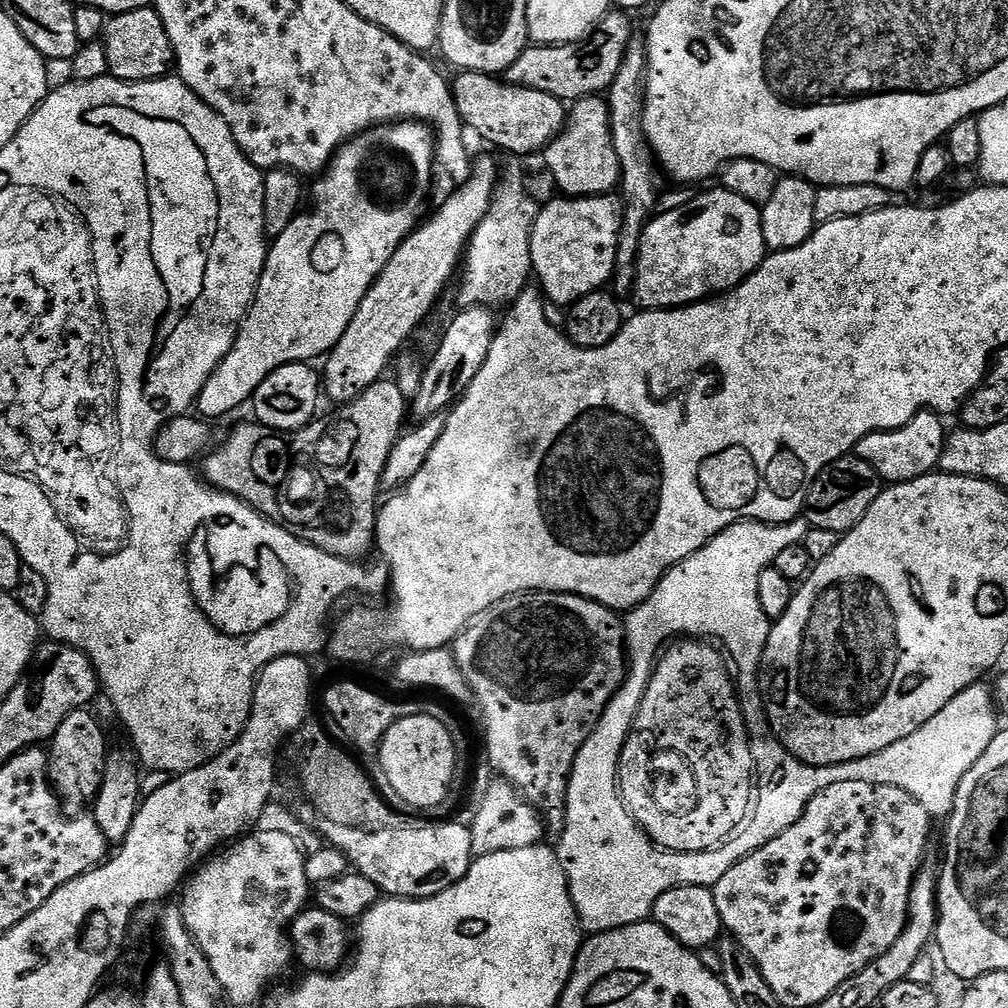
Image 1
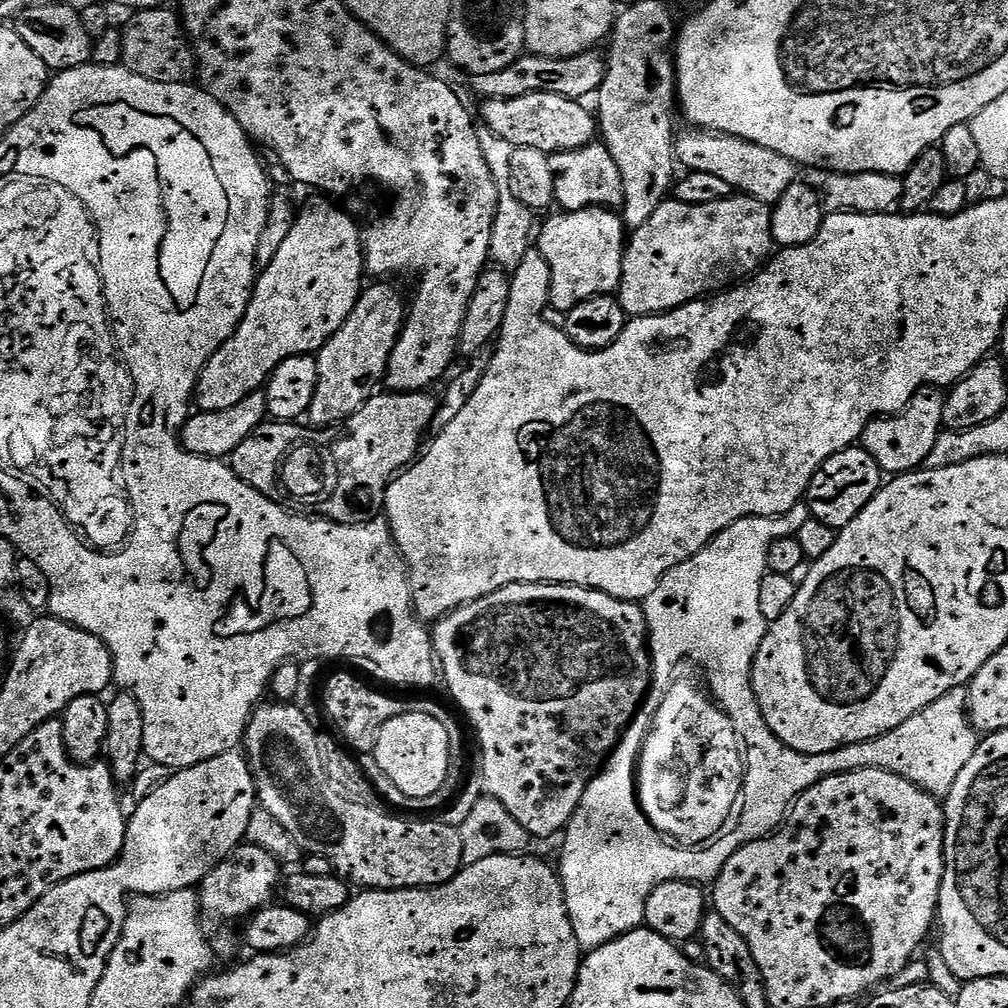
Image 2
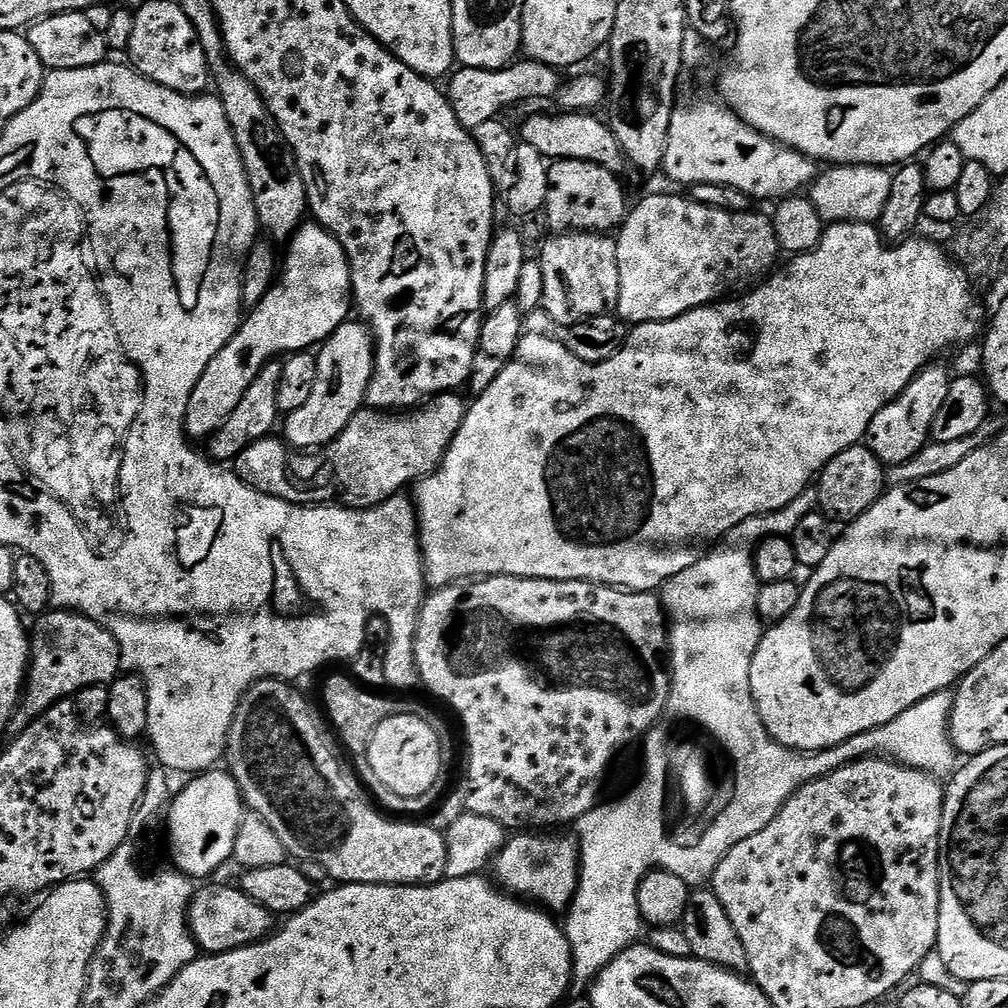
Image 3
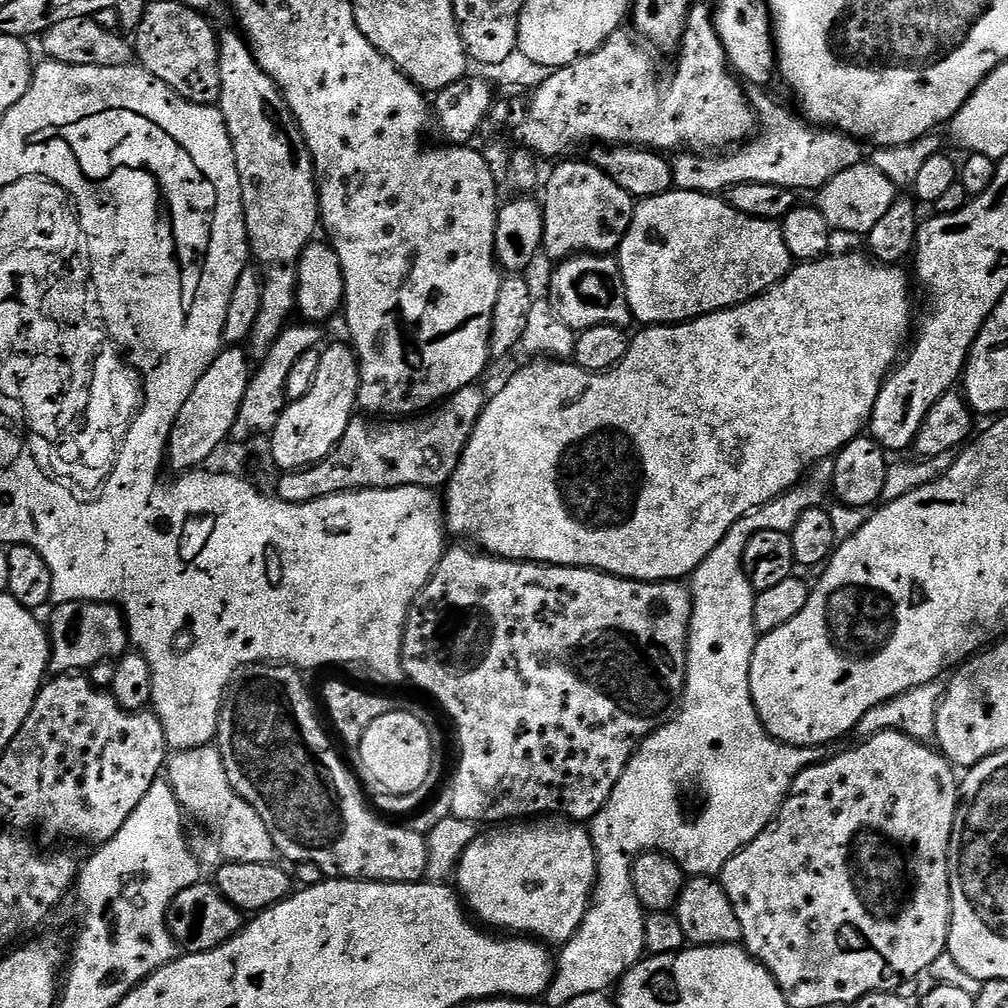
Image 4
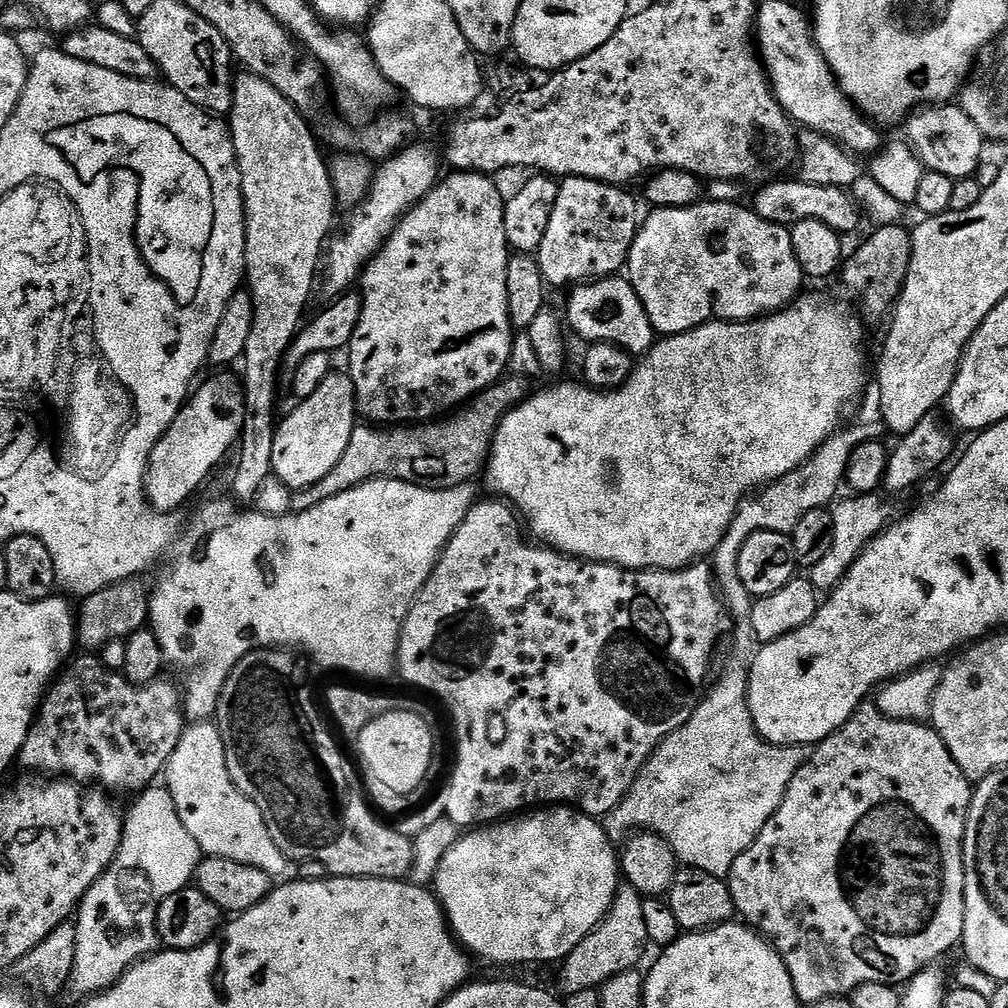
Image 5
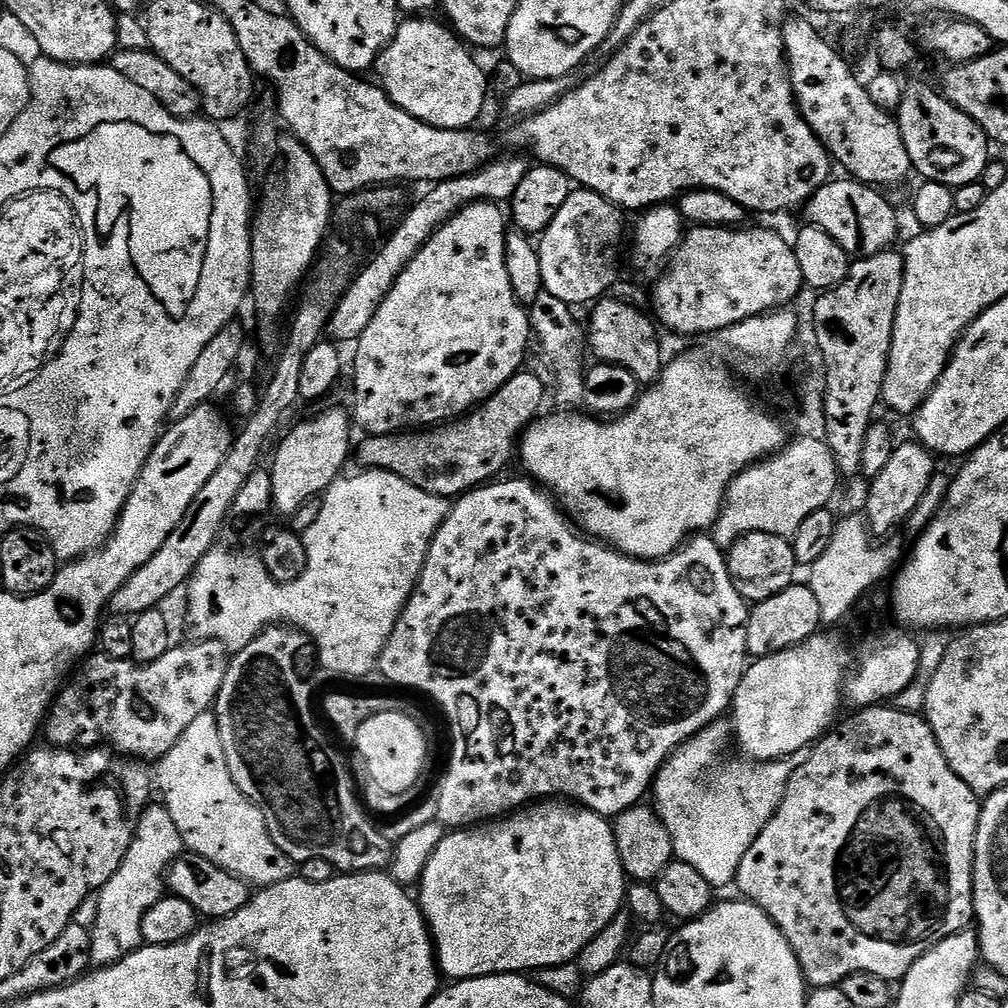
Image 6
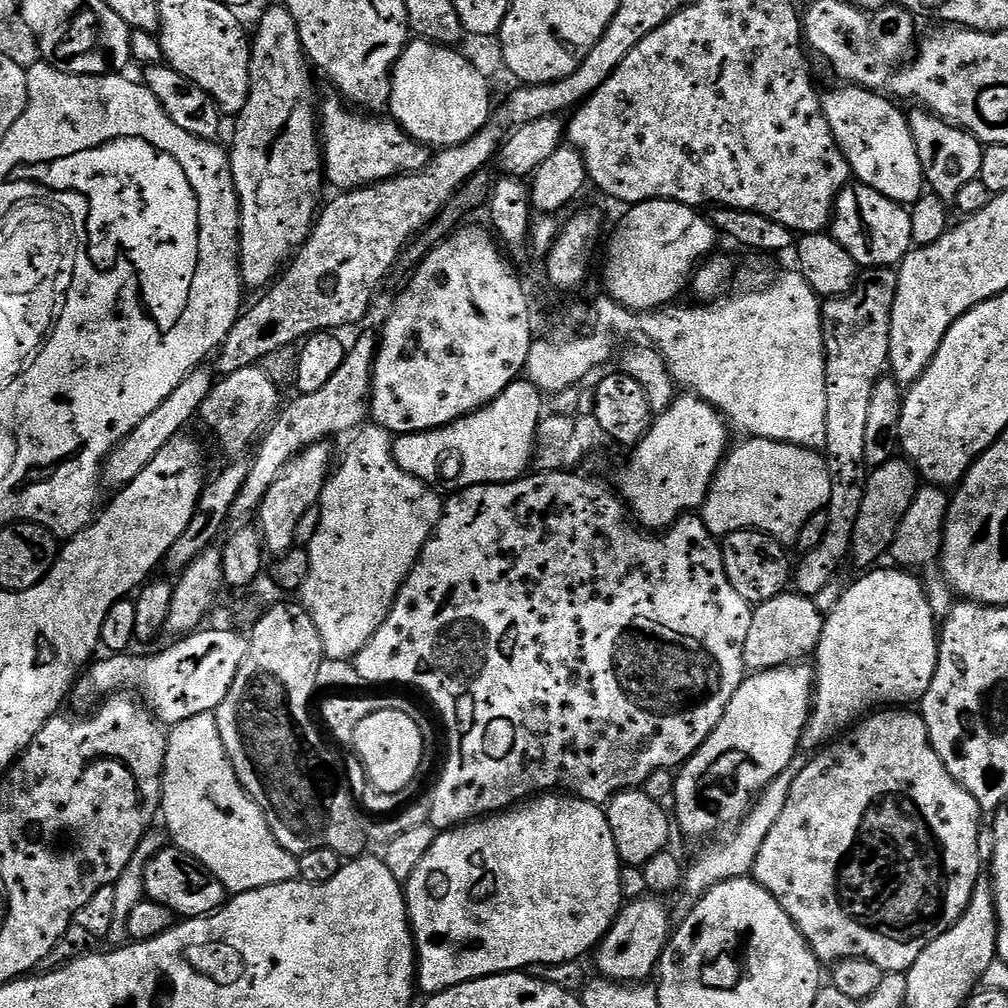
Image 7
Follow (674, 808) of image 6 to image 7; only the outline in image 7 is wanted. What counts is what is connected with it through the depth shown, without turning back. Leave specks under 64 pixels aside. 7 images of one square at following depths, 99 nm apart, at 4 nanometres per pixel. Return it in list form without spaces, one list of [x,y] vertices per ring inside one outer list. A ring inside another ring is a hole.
[[[789,771],[783,772],[778,778],[774,778],[774,782],[767,784],[758,799],[753,803],[747,816],[740,821],[738,827],[733,831],[737,832],[733,834],[732,840],[706,849],[693,862],[692,868],[690,864],[686,872],[686,880],[689,885],[692,883],[694,887],[700,888],[701,893],[705,893],[722,882],[743,880],[751,873],[754,862],[758,858],[758,850],[762,850],[762,842],[766,842],[766,834],[770,834],[774,822],[782,814],[782,806],[786,797],[790,794],[791,777]]]

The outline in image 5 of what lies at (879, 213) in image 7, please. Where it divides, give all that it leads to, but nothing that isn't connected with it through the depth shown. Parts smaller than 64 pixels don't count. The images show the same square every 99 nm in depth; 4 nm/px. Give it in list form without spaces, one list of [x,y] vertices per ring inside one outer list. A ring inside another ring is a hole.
[[[772,180],[761,185],[752,202],[752,209],[767,221],[789,227],[800,221],[816,220],[830,226],[836,232],[847,234],[854,231],[862,221],[862,214],[854,199],[844,189],[812,185],[801,180]]]

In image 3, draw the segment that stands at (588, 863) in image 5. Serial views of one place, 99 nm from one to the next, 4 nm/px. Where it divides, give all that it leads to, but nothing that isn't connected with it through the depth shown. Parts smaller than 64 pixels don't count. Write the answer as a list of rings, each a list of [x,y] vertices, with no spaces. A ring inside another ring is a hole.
[[[556,834],[513,835],[494,857],[494,867],[496,866],[494,880],[499,887],[509,893],[527,898],[543,906],[549,913],[560,914],[572,907],[572,899],[576,897],[576,887],[580,884],[580,849],[575,839],[567,840],[564,836],[552,835]]]

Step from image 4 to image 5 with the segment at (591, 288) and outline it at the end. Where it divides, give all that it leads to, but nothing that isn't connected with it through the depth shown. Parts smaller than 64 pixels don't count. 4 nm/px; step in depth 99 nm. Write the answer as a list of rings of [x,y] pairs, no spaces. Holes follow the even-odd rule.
[[[619,275],[606,276],[599,280],[589,280],[571,289],[572,297],[568,300],[567,327],[573,328],[584,342],[593,344],[616,344],[625,348],[633,357],[643,357],[654,343],[654,333],[650,318],[626,278]]]

